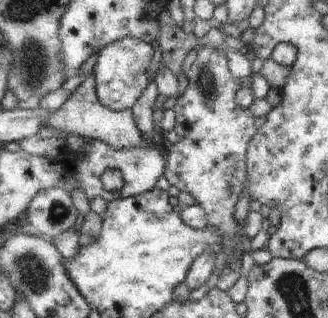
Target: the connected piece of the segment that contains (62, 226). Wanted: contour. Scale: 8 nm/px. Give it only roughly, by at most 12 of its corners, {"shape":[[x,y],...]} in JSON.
{"shape":[[67,192],[34,196],[22,220],[53,241],[74,228]]}

